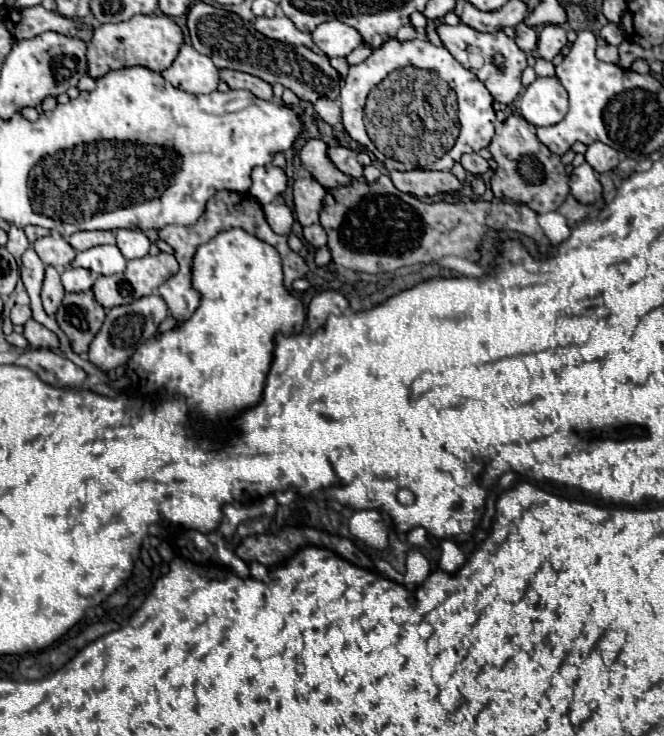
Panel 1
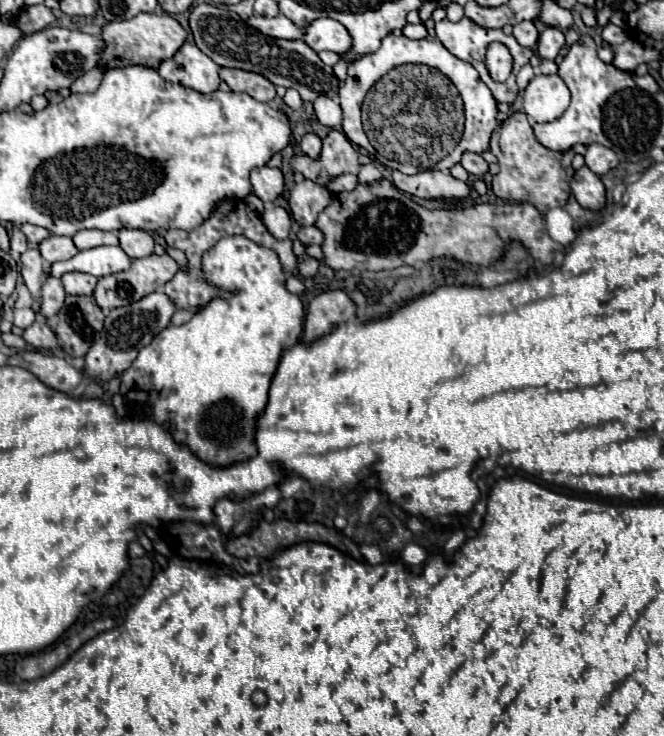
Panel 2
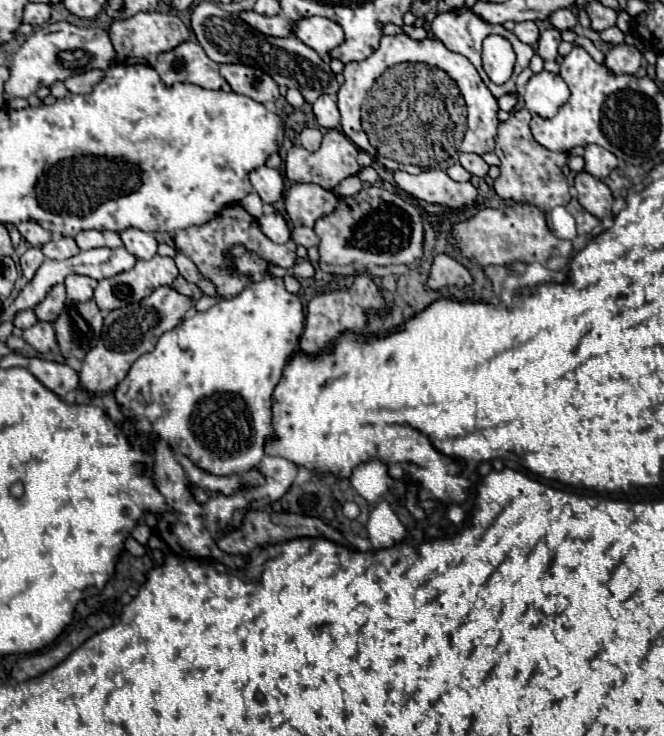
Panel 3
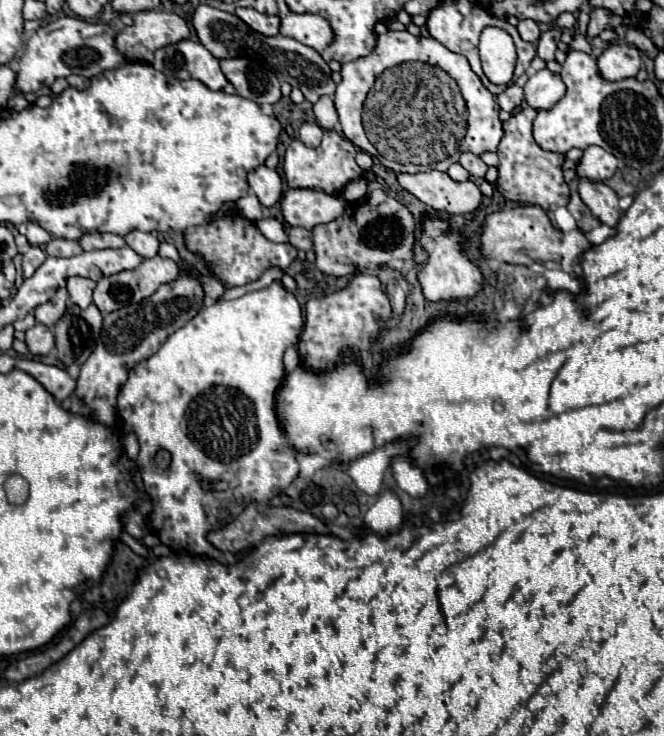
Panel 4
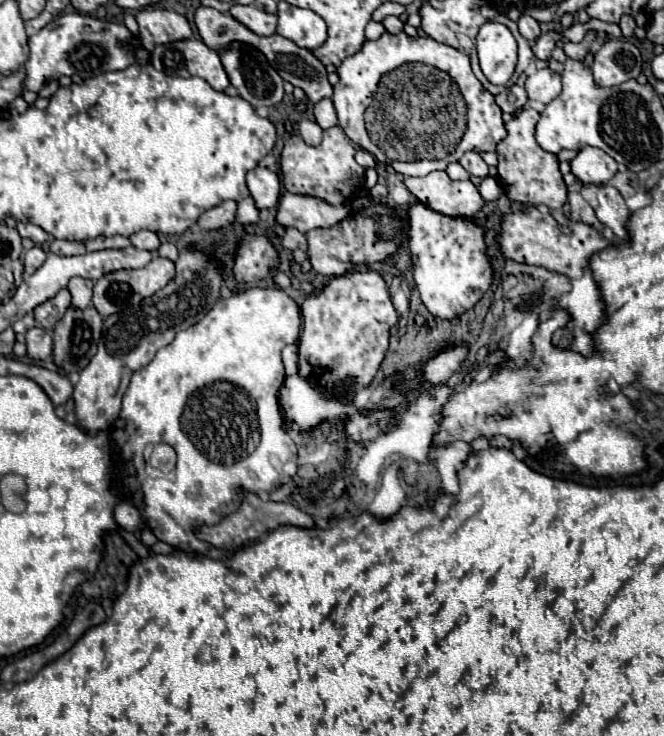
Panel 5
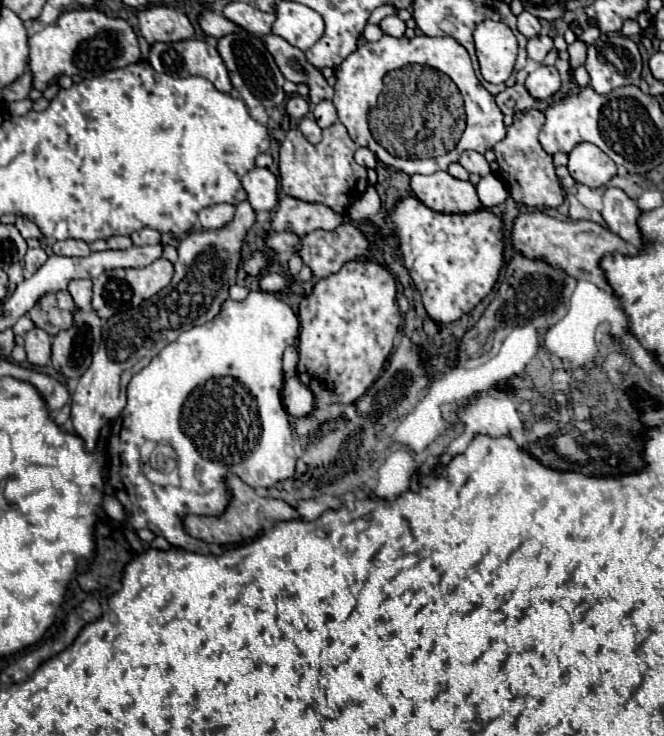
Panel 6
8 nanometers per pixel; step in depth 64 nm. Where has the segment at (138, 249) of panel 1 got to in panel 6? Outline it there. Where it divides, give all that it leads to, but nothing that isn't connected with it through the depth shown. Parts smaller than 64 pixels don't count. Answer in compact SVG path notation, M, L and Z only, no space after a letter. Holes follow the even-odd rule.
M142 228L138 232L134 232L132 236L134 246L148 246L148 244L160 244L160 234L152 228Z

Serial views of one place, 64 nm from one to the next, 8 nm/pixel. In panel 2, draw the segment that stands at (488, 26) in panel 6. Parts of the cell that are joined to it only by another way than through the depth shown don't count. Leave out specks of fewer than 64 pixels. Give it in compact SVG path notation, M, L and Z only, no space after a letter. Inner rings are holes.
M493 42L488 46L486 66L494 80L506 80L512 70L512 56L503 44Z

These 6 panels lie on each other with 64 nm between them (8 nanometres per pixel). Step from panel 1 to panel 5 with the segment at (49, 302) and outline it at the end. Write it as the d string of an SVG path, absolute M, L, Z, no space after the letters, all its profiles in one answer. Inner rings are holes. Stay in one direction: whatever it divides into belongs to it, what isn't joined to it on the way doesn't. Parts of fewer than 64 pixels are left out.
M64 288L64 290L60 290L52 300L44 302L42 306L38 306L38 308L34 310L34 318L36 318L36 322L38 322L42 328L52 330L54 324L64 316L64 312L68 310L68 306L70 306L70 292Z

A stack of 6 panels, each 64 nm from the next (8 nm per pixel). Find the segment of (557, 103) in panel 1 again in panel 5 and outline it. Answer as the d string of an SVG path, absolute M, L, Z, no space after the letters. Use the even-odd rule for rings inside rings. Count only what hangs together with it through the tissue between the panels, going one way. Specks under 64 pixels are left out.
M550 68L544 70L536 70L532 76L528 76L526 80L526 94L530 100L548 104L552 102L558 94L562 92L562 82L560 82L560 74L552 72Z

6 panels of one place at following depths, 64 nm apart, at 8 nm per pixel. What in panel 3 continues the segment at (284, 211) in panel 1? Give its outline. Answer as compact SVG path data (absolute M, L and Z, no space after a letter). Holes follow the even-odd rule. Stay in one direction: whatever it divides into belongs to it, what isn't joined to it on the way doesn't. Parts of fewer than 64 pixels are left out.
M272 212L272 214L262 216L258 222L260 222L262 232L264 232L272 242L276 242L276 244L288 242L288 238L290 238L290 228L288 228L284 216Z

